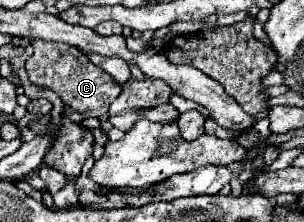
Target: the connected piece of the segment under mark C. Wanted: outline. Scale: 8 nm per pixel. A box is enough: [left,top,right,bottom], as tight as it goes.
[26,40,120,118]

